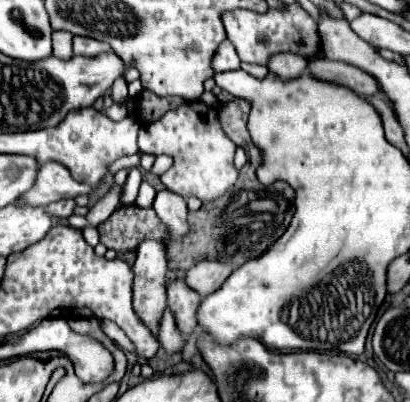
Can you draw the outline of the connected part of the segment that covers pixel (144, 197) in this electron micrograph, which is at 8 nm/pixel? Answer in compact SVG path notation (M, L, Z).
M142 181L135 204L143 208L149 208L152 206L156 194L157 192L153 186Z

